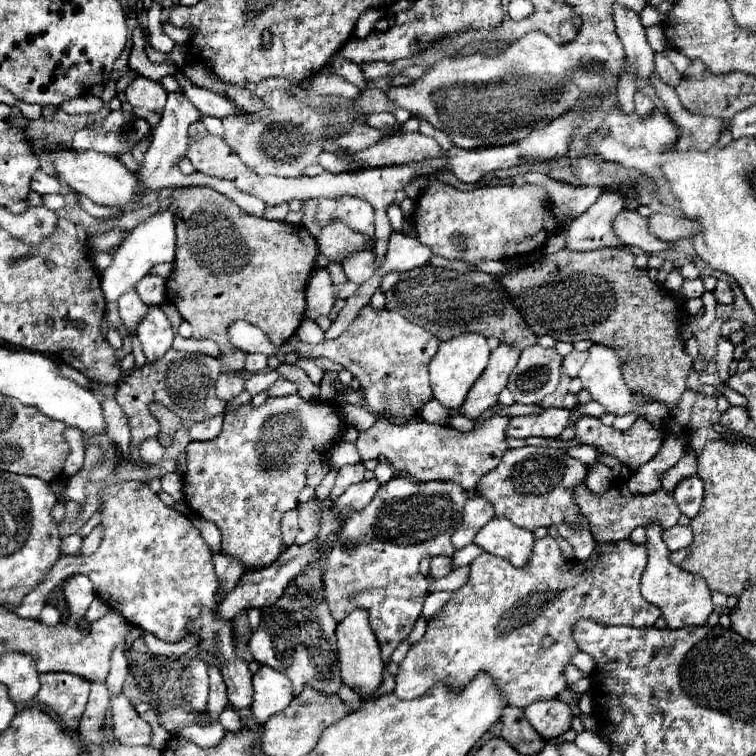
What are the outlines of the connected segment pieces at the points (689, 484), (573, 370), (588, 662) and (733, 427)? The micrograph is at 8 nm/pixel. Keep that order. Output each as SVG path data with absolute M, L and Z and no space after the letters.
M688 477L688 479L684 479L676 487L676 491L674 491L674 501L676 501L678 509L684 515L694 517L700 511L702 501L704 501L704 487L702 487L700 477Z
M572 351L572 353L568 353L564 357L564 371L570 377L578 377L578 371L584 365L586 359L588 359L588 351Z
M578 651L578 653L574 653L572 655L572 663L586 675L586 677L590 677L590 673L592 673L592 667L594 667L594 661L592 661L592 657L590 655L586 655L586 653L582 653L582 651Z
M730 407L730 409L722 415L720 423L726 427L728 433L738 435L738 433L746 427L748 419L750 419L750 417L748 417L748 411L746 411L746 409L742 409L742 407Z

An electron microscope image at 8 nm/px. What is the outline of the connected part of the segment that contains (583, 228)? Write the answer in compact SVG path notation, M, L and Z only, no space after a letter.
M604 191L598 201L566 229L566 249L592 251L600 247L626 247L612 227L616 215L624 209L626 195L622 191Z

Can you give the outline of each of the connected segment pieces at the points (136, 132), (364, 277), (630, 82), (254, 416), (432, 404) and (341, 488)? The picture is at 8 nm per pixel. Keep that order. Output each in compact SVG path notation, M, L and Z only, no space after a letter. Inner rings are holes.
M110 111L102 123L92 123L76 131L72 139L74 151L100 151L110 157L130 153L132 147L150 133L150 125L130 111Z
M362 249L362 251L352 251L352 253L346 253L344 261L344 271L346 271L346 277L354 283L364 283L368 281L374 271L376 271L376 257L370 249Z
M624 73L618 85L618 103L626 115L634 113L634 91L636 91L636 75Z
M298 393L270 397L258 409L248 403L226 413L220 437L202 443L190 441L186 445L186 503L196 515L212 521L222 531L222 553L238 557L244 565L270 565L276 561L282 549L280 521L286 511L298 507L298 495L306 485L308 465L322 461L332 445L344 435L346 423L338 409L340 405L334 401L304 401Z
M430 399L428 403L422 405L422 409L418 411L418 417L430 423L438 423L438 425L446 425L450 419L450 411L444 409L444 405L440 405L436 399Z
M362 463L342 467L342 469L338 471L336 483L334 483L332 491L330 491L330 499L336 499L338 495L342 495L342 493L344 493L344 491L346 491L350 485L364 481L364 471L366 471L366 469L362 467Z

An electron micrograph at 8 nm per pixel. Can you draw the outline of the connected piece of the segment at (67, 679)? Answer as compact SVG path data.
M44 673L40 675L40 691L36 699L48 705L70 731L78 731L86 701L90 693L90 683L82 677L70 673Z

